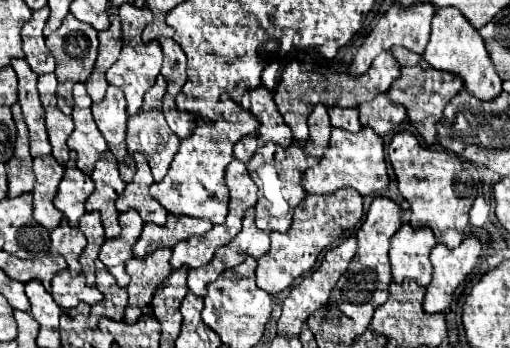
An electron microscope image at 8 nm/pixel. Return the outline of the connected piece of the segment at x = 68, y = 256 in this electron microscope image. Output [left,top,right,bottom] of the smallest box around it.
[50,221,86,273]

